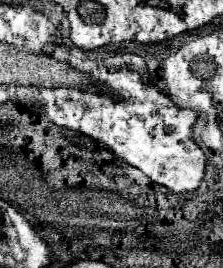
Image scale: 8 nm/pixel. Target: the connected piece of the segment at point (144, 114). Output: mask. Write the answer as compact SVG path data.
M124 53L108 57L100 63L78 61L74 69L90 73L96 85L108 85L112 95L82 93L78 89L56 89L56 87L22 87L18 85L18 103L42 103L42 109L36 109L40 117L48 121L80 131L100 143L106 143L108 149L132 167L140 169L154 183L168 187L174 193L188 193L200 187L200 181L206 171L206 155L194 141L194 123L198 119L196 111L180 109L172 103L170 97L160 93L144 75L140 65L146 65L142 57Z

